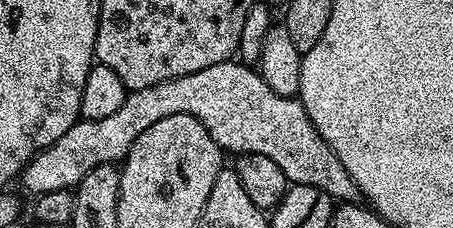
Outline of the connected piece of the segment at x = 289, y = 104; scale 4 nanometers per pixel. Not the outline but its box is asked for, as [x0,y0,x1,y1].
[18,59,361,202]

